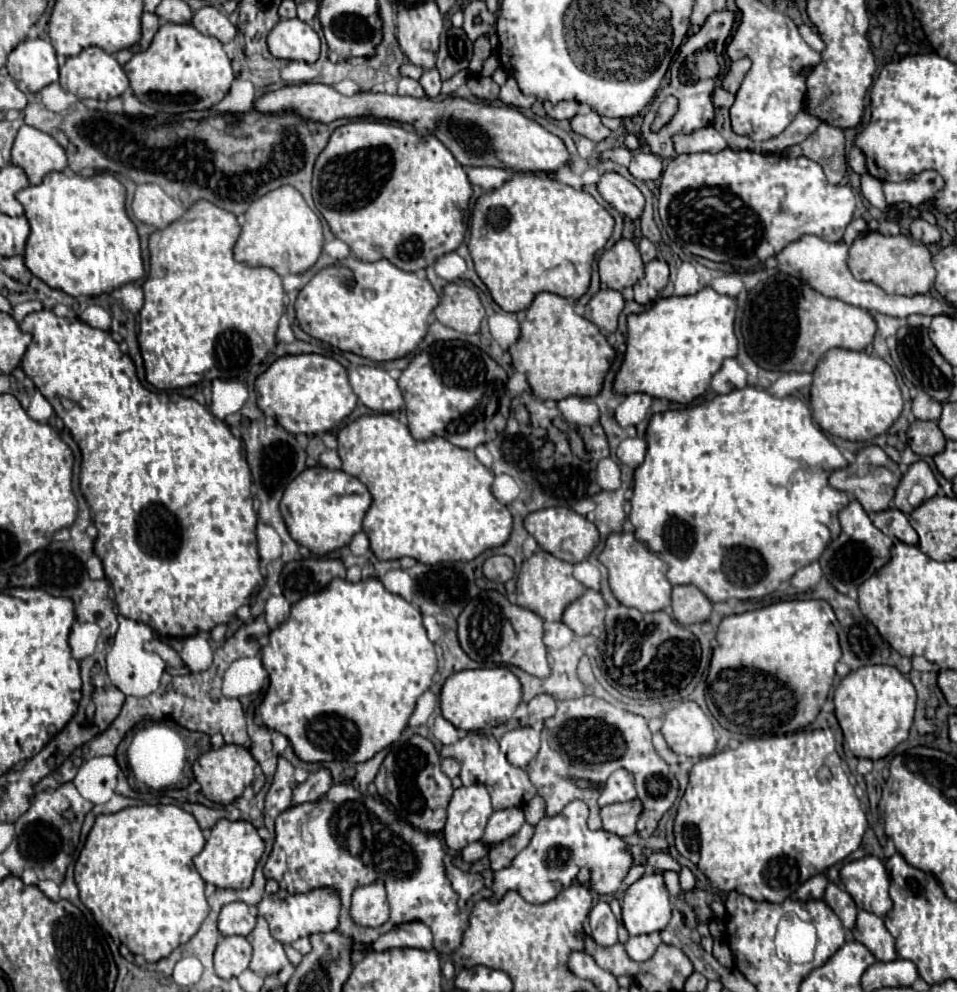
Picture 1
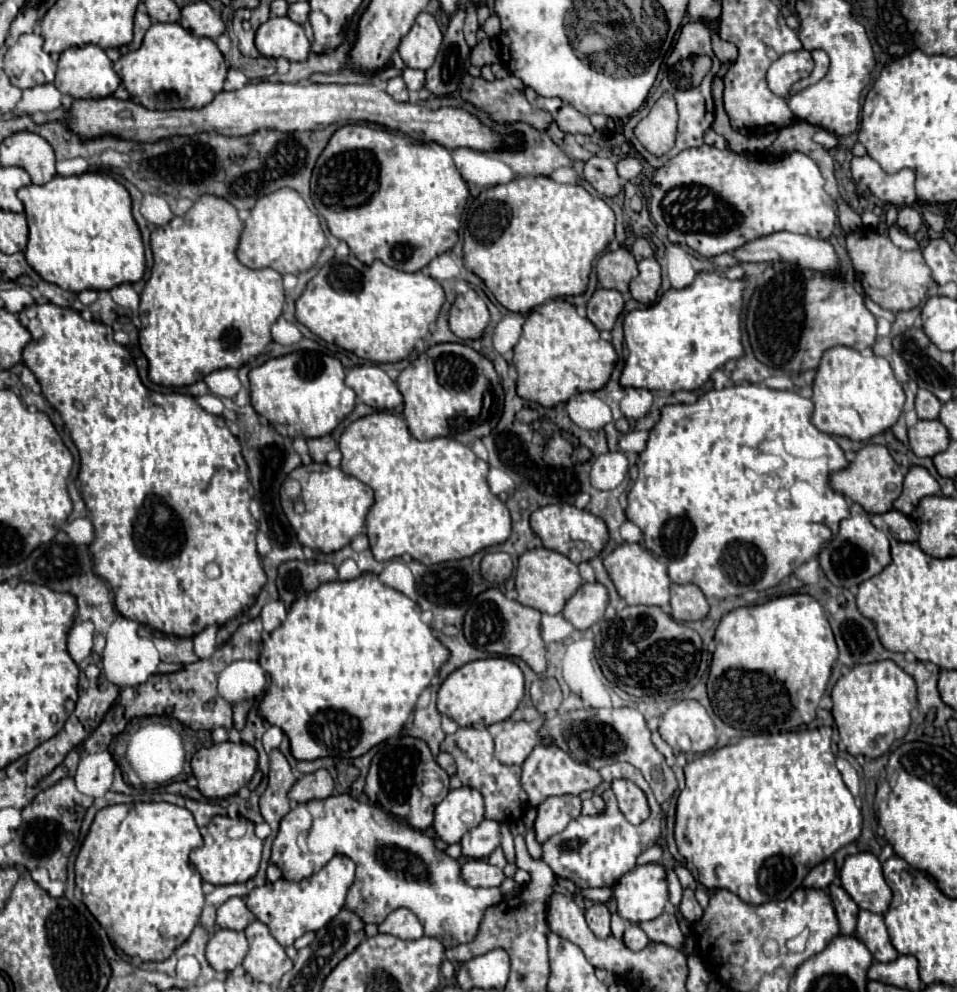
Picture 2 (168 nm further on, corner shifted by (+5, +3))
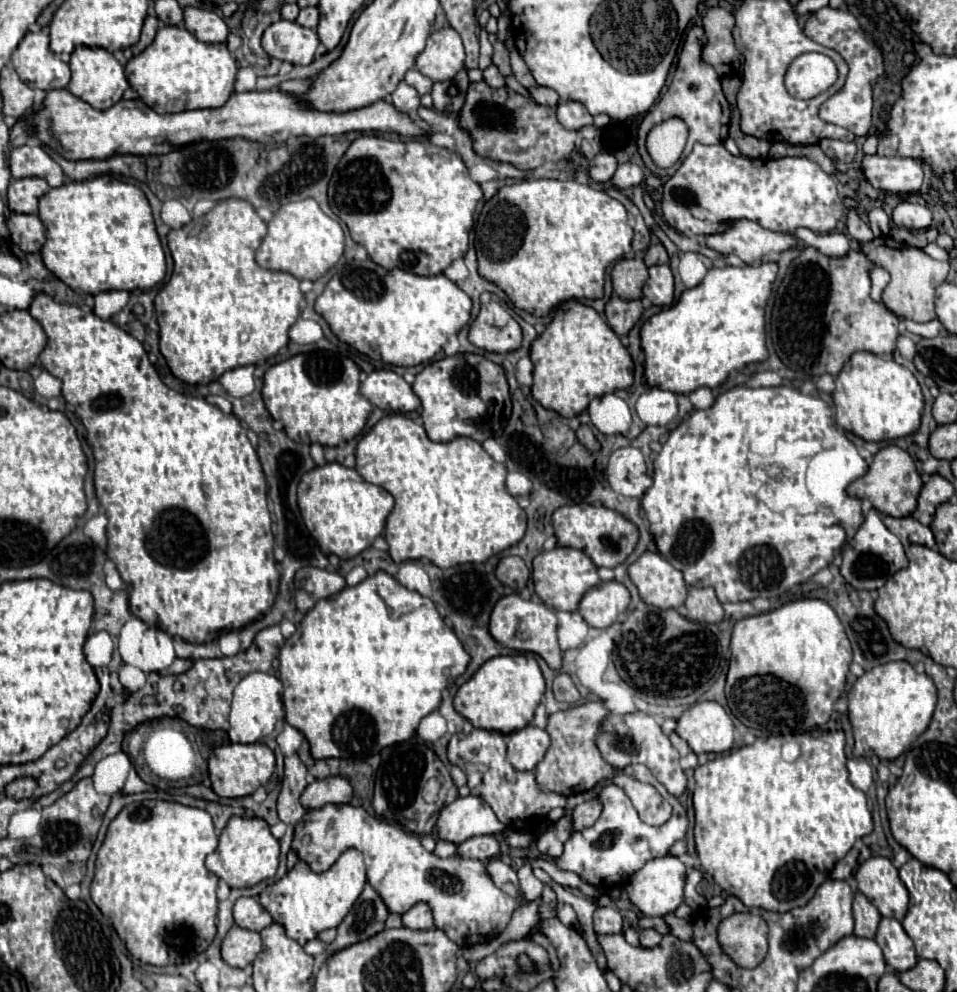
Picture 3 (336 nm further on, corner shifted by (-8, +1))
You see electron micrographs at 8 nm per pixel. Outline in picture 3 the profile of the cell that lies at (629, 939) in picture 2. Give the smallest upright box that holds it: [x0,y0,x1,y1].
[640,929,662,947]

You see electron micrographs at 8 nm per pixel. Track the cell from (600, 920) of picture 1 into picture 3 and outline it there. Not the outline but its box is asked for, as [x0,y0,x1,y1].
[594,907,622,933]

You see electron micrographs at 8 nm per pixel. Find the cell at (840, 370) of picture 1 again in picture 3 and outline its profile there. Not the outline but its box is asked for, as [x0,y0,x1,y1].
[832,351,924,441]

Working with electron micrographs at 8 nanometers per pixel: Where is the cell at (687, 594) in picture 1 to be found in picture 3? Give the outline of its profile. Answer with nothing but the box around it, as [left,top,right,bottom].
[686,587,724,623]

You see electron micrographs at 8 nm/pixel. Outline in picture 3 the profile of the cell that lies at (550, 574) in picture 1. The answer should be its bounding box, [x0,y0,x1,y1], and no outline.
[532,547,600,611]

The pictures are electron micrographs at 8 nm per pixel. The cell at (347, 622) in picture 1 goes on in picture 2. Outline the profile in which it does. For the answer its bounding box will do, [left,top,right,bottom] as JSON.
[259,573,449,761]

